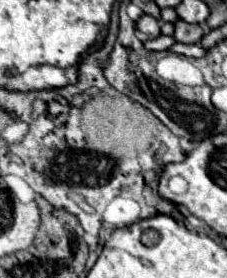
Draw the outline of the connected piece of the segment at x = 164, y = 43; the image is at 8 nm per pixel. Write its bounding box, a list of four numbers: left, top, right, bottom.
[143,35,175,51]

